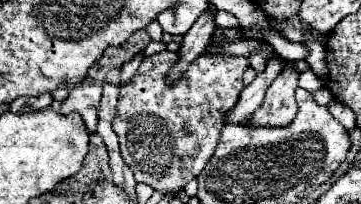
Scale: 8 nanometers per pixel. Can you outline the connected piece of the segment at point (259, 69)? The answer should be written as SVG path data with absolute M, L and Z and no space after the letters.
M263 44L265 47L264 49L260 50L259 52L253 52L249 57L250 66L255 70L256 75L260 75L263 73L266 67L266 58L269 57L271 53L271 46L269 44Z

